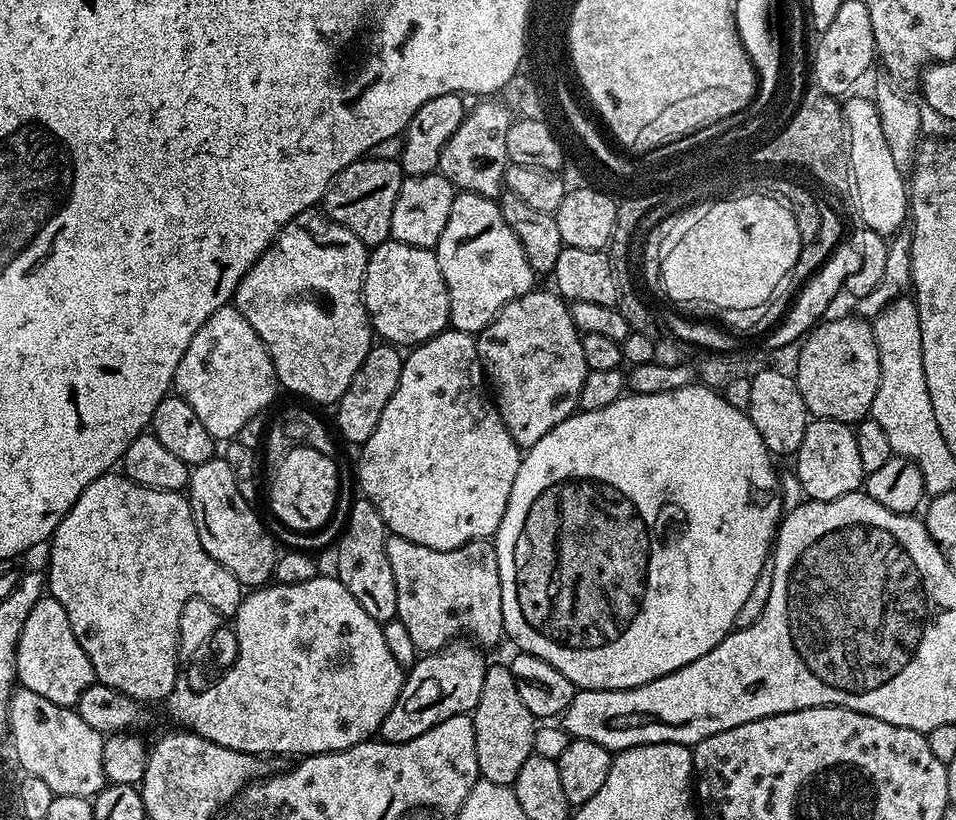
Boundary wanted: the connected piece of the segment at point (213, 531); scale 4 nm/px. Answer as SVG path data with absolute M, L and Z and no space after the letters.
M213 458L195 465L188 478L186 495L194 514L198 538L206 554L226 566L226 570L230 570L242 586L255 590L267 585L276 570L278 547L272 541L271 534L264 529L263 522L256 517L256 508L239 494L234 471L226 460Z

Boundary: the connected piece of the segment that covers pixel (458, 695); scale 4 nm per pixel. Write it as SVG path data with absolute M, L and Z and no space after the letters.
M461 638L436 652L421 655L407 669L396 704L390 706L390 714L386 714L380 727L379 739L385 744L410 742L410 738L426 734L426 730L438 726L438 722L446 722L446 718L475 712L486 667L486 659L479 651L483 652L475 643Z

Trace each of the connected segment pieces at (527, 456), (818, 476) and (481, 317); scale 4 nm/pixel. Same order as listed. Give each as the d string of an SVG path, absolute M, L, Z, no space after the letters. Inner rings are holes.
M693 382L682 386L678 390L666 390L666 394L624 394L612 405L604 406L601 409L590 410L589 412L577 411L568 416L550 434L538 438L534 446L523 453L518 470L518 478L514 478L514 486L510 490L510 502L506 502L506 514L502 514L502 522L498 526L494 543L498 554L498 574L502 586L502 622L504 623L504 635L510 641L520 644L521 653L528 653L545 660L552 667L560 671L579 689L593 688L594 690L622 690L623 688L637 688L646 682L654 682L666 674L678 671L682 666L702 658L702 654L710 654L718 642L728 637L729 632L736 628L738 610L742 610L750 590L754 590L754 582L758 582L758 574L766 567L770 560L770 553L774 547L776 529L780 527L782 519L782 493L779 489L780 476L772 465L773 453L768 451L766 442L762 442L762 434L754 426L754 422L748 417L747 411L742 408L730 406L726 398L717 389L705 386L700 382Z
M809 419L802 446L794 453L794 475L810 500L833 500L857 491L866 479L853 425L833 420Z
M457 191L454 206L450 206L450 222L446 222L434 251L450 298L448 319L458 332L479 334L507 304L533 291L532 283L538 280L518 234L502 218L499 203L478 194Z

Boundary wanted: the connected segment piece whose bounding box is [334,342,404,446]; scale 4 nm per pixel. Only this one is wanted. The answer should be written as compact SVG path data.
M387 342L373 343L362 366L358 366L358 374L354 374L350 386L346 386L346 394L342 394L342 398L335 405L334 428L339 435L341 432L350 443L356 444L355 446L362 446L367 442L370 434L374 434L374 426L378 426L378 418L382 418L382 410L386 410L386 402L390 402L394 390L398 387L403 365L404 356L399 347Z

